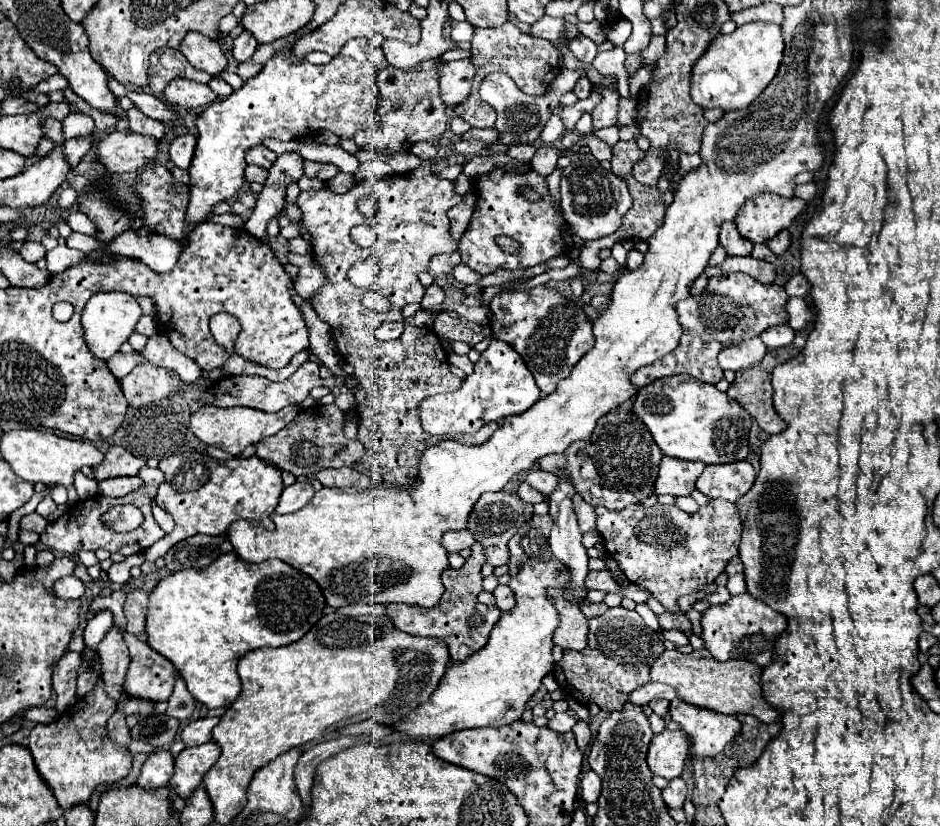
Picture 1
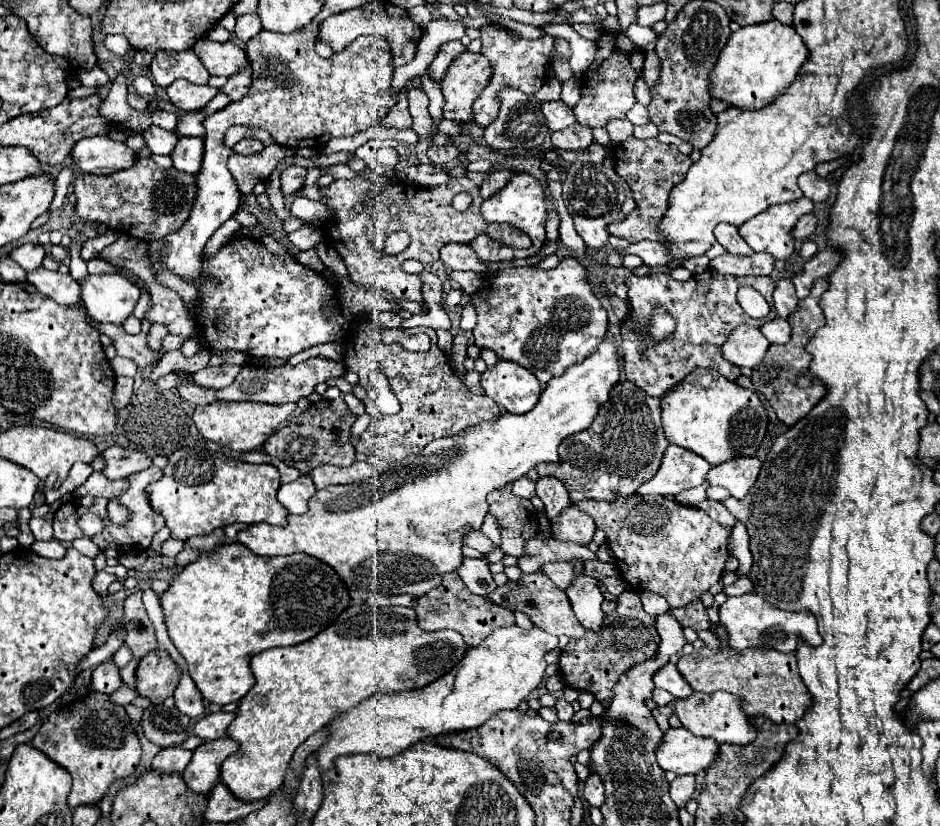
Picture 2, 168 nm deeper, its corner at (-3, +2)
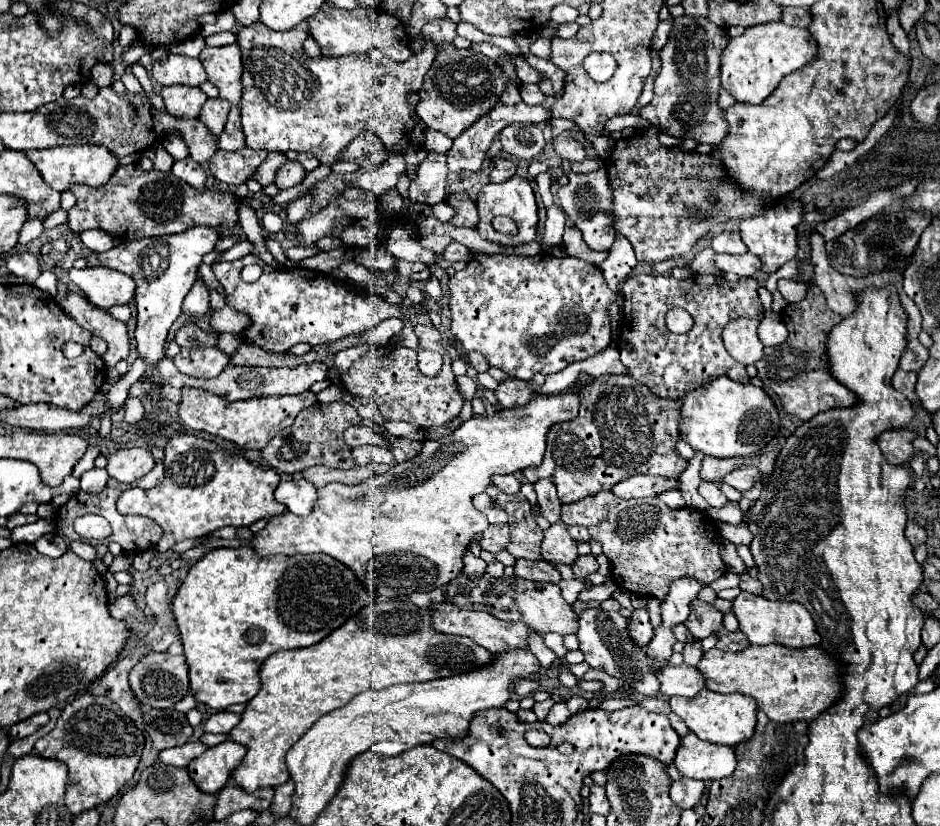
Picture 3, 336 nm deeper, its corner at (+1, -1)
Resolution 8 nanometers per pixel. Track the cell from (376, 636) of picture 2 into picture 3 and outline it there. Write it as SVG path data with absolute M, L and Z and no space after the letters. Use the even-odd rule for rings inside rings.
M383 602L383 604L367 606L367 608L363 608L363 612L359 612L359 616L353 616L351 620L347 620L347 624L343 624L343 628L337 628L331 636L327 636L327 638L321 640L319 644L307 646L307 648L301 648L301 650L279 650L277 654L269 656L269 658L263 662L261 672L259 672L259 674L261 674L261 690L257 692L257 696L255 696L251 702L247 702L247 708L245 708L245 712L243 712L243 716L241 716L241 722L229 732L231 740L241 742L241 744L245 744L245 746L249 748L247 754L245 754L245 758L243 758L243 762L241 762L241 766L233 772L231 780L233 780L237 786L241 786L243 790L247 790L247 792L255 792L257 788L275 788L275 786L287 782L287 780L289 780L289 770L287 770L287 764L285 764L285 754L291 750L291 746L293 746L321 716L325 716L325 714L331 712L331 710L337 710L337 708L345 706L351 698L355 698L357 694L361 694L361 692L365 692L365 690L381 690L381 688L395 686L395 684L427 682L427 680L445 678L445 676L453 676L453 674L473 672L473 670L479 670L479 668L491 664L493 660L495 660L495 656L493 656L489 650L485 650L485 648L481 648L479 644L475 644L473 640L463 638L463 636L449 636L449 634L441 634L441 632L433 630L433 626L431 626L431 608L419 608L419 606L411 604L411 602Z

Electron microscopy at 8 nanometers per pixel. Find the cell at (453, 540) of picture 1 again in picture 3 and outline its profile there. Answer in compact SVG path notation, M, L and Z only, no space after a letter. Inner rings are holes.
M509 524L503 526L489 526L483 534L481 534L481 548L489 550L489 552L501 552L505 550L509 544Z

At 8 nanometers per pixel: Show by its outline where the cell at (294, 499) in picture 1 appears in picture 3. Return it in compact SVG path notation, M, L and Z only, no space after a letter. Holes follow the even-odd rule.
M305 478L289 480L289 482L281 482L277 486L275 500L285 504L287 510L297 516L309 516L315 506L315 500L317 500L317 490Z

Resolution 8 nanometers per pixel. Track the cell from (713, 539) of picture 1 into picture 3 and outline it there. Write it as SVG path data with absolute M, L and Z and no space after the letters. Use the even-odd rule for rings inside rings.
M603 490L583 500L563 504L561 520L567 526L577 524L589 530L591 538L601 544L603 554L611 560L615 584L629 594L663 600L671 580L695 576L711 584L727 572L719 554L721 538L713 530L713 522L695 508L671 510L659 498L619 500L611 496L609 490Z

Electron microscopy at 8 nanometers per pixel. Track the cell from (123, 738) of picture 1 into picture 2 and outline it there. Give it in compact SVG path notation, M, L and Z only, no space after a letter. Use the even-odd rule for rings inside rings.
M121 683L121 687L119 689L115 689L109 697L111 697L111 701L115 701L117 705L129 705L129 703L133 703L133 699L137 697L139 693L137 693L137 689L135 687L129 687L127 683Z

